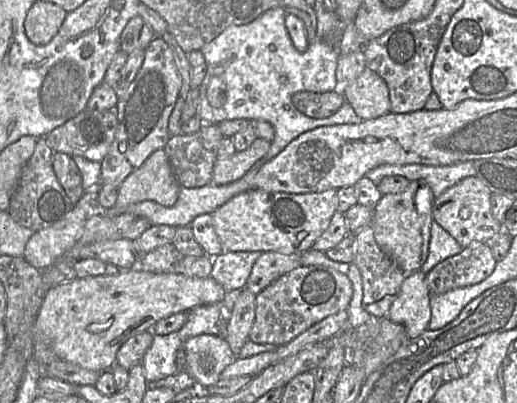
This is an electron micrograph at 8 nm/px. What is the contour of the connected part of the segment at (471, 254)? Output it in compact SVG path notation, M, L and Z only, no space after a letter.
M473 242L426 274L430 295L477 284L493 273L496 263L489 242Z

